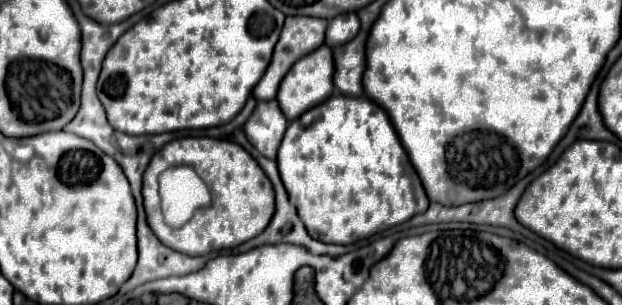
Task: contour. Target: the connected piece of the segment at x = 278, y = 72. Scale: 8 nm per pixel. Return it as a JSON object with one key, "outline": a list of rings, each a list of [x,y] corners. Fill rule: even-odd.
{"outline":[[[286,17],[280,41],[274,47],[272,63],[266,69],[262,81],[254,87],[252,95],[260,101],[274,99],[278,93],[278,85],[288,73],[288,69],[306,53],[318,49],[324,43],[326,19],[314,17]]]}

